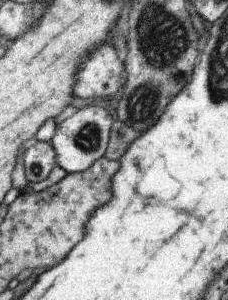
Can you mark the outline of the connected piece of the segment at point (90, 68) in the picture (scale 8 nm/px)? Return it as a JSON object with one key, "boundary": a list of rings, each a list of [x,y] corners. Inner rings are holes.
{"boundary":[[[98,45],[76,72],[73,95],[76,98],[112,98],[123,87],[123,62],[116,55],[115,46]]]}

